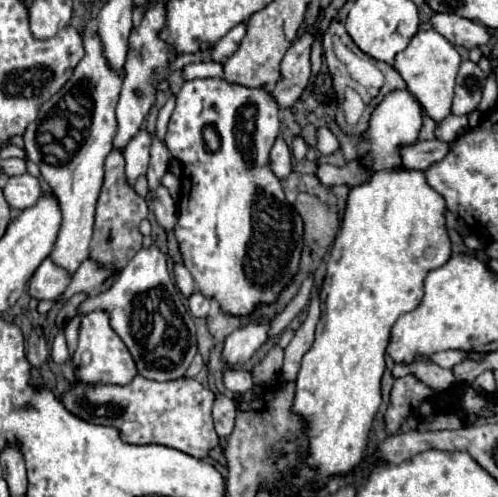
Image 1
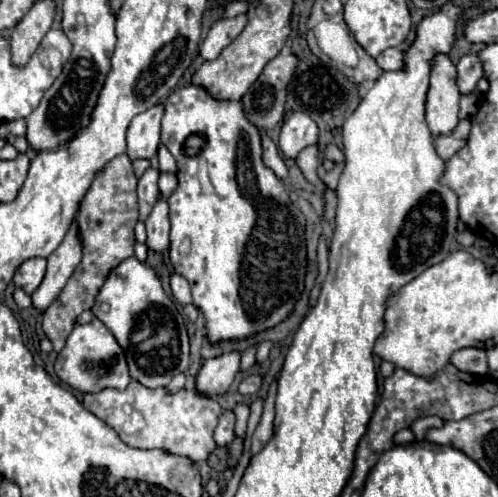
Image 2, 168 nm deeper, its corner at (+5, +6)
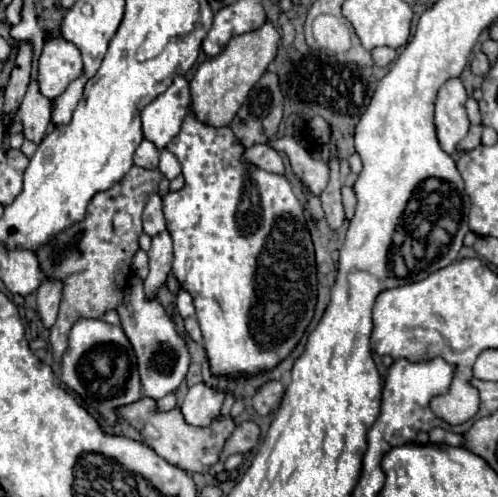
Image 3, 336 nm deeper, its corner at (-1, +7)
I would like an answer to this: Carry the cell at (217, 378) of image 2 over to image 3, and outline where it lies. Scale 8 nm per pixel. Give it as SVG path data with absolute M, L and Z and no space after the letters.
M204 384L192 386L180 406L180 412L184 416L184 420L190 426L208 426L220 412L224 402L224 394L218 390L212 390Z

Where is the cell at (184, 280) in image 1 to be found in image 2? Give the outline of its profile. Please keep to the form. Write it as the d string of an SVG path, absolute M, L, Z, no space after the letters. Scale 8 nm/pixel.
M174 273L174 275L172 275L170 287L172 287L172 295L176 297L176 301L178 301L180 305L188 305L188 303L192 303L190 285L188 285L188 281L186 281L180 273Z

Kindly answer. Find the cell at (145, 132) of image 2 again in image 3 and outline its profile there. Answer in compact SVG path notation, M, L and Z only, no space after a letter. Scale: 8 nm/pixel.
M176 76L170 88L142 110L144 138L162 150L180 132L182 120L188 112L190 86L184 76Z

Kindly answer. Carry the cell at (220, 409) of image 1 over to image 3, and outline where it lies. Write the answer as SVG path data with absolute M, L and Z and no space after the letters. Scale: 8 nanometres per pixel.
M242 422L242 424L238 424L236 430L234 430L234 434L226 442L226 448L224 448L224 452L220 456L220 462L212 466L210 474L216 476L218 472L222 472L224 470L224 462L226 462L226 458L230 454L236 454L236 452L246 454L246 452L250 452L258 444L258 440L260 440L260 428L254 422Z

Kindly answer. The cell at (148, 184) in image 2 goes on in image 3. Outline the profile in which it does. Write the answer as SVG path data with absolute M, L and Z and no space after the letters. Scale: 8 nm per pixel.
M152 194L146 208L144 208L144 234L156 236L166 230L166 220L162 214L162 198Z

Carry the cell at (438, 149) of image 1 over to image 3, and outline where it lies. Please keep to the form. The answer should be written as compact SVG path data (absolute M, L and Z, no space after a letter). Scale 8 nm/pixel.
M470 126L470 132L468 132L468 136L458 144L458 150L460 150L460 152L466 152L466 150L472 150L472 148L480 146L480 132L482 132L482 126Z

